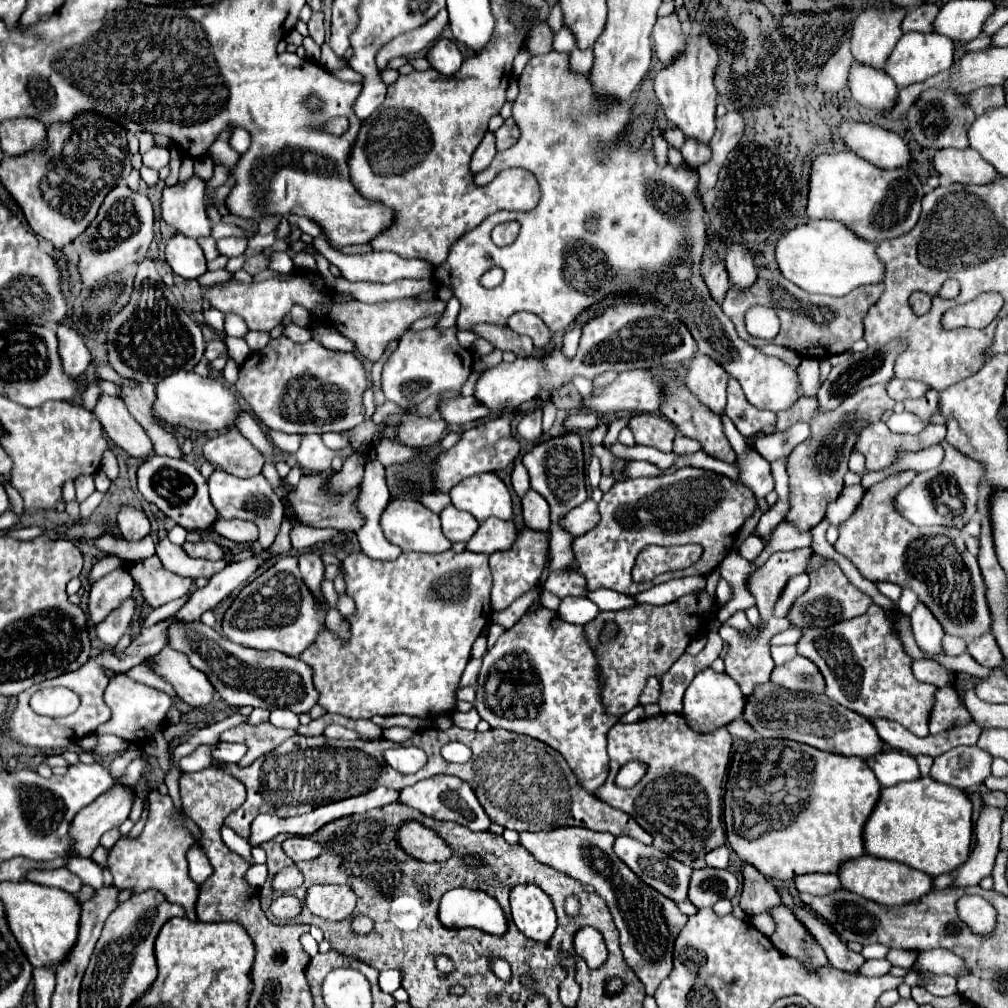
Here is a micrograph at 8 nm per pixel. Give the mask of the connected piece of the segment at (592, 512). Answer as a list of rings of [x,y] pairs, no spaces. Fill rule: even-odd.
[[[588,498],[584,504],[572,508],[572,512],[564,514],[564,520],[560,520],[560,526],[574,538],[578,538],[580,534],[592,530],[596,526],[596,522],[600,520],[598,514],[598,504]]]

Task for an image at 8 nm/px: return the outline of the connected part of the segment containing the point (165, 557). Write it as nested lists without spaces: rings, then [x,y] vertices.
[[[162,538],[156,544],[156,554],[162,562],[162,566],[168,572],[182,577],[190,577],[194,580],[204,576],[204,578],[212,578],[216,572],[220,572],[226,566],[226,560],[198,560],[198,558],[190,558],[182,546],[172,544],[168,538]]]

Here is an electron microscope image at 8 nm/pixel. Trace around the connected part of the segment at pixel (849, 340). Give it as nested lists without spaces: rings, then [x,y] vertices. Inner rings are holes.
[[[762,266],[762,268],[758,268],[758,278],[756,278],[756,284],[752,284],[752,288],[744,288],[744,290],[730,288],[726,292],[722,310],[734,322],[742,340],[752,344],[754,348],[760,348],[764,344],[778,344],[784,348],[792,348],[806,358],[826,360],[834,354],[848,352],[852,348],[852,344],[864,336],[864,316],[866,316],[870,304],[874,304],[882,296],[882,292],[884,292],[884,284],[856,288],[854,292],[850,292],[842,298],[808,294],[802,288],[798,288],[796,284],[792,284],[790,280],[786,280],[778,268]],[[754,304],[762,304],[762,306],[770,306],[770,308],[778,310],[778,316],[782,320],[782,330],[776,338],[758,340],[744,330],[744,312]]]

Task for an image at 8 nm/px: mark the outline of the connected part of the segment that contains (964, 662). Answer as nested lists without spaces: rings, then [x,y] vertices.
[[[968,653],[959,656],[948,656],[948,654],[940,654],[940,660],[938,664],[942,664],[944,668],[948,668],[953,672],[963,671],[968,674],[978,676],[983,679],[990,675],[993,671],[990,668],[986,668],[978,664]]]

